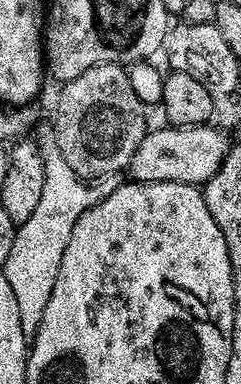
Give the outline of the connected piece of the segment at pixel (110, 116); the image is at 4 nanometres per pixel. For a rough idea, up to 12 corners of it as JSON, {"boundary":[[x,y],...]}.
{"boundary":[[125,65],[61,87],[60,152],[83,180],[129,167],[148,107]]}

